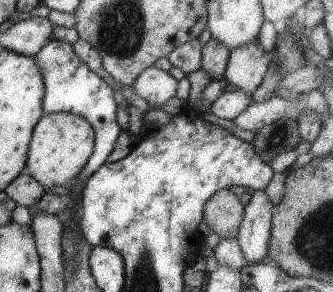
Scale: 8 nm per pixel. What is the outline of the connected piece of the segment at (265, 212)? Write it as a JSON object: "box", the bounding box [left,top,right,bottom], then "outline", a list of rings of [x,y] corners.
{"box":[234,190,271,266],"outline":[[[263,190],[254,192],[243,207],[243,217],[234,238],[239,244],[245,266],[260,264],[268,254],[271,207]]]}

